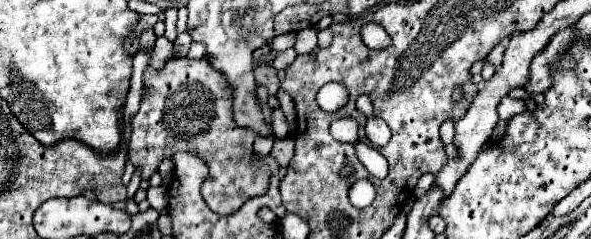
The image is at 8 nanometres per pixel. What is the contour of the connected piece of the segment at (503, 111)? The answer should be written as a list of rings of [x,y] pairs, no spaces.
[[[506,96],[500,101],[497,111],[499,117],[502,117],[502,119],[510,119],[510,117],[526,111],[526,107],[524,107],[523,100]]]

